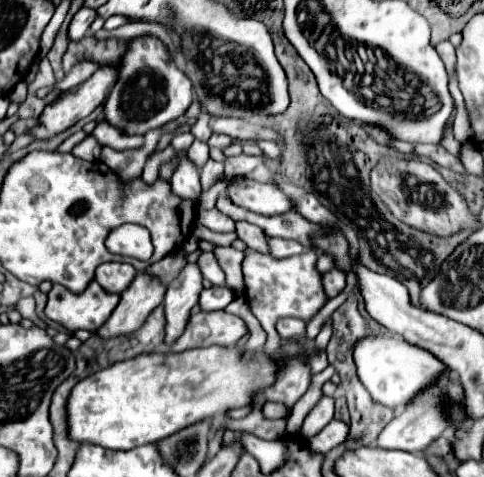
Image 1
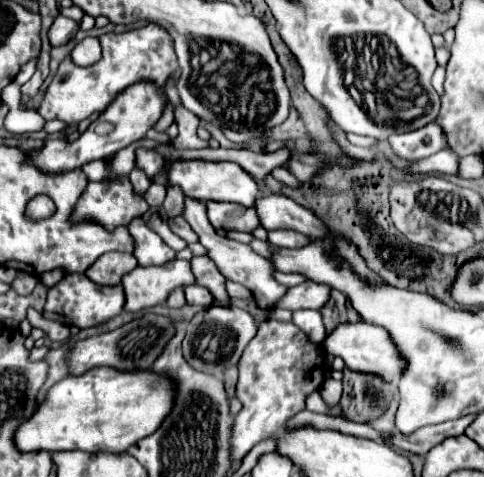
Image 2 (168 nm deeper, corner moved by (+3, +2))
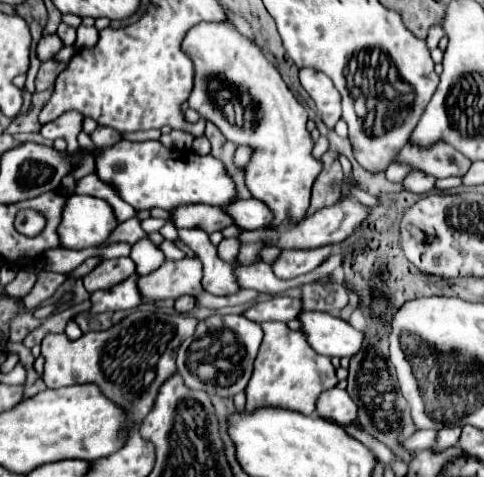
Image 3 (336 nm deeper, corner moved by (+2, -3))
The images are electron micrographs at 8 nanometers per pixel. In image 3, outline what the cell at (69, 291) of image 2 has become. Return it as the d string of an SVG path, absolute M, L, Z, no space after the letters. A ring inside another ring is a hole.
M137 274L129 280L109 288L109 290L97 290L91 294L91 310L93 314L101 312L117 312L117 310L131 310L141 304L141 296L137 294Z

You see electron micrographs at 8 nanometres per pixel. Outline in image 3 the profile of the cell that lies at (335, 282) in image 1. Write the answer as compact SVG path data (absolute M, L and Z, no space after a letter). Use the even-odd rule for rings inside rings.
M275 296L271 300L259 302L253 308L245 312L245 316L253 322L265 322L265 320L277 320L277 322L291 322L299 320L303 306L299 298L289 296Z

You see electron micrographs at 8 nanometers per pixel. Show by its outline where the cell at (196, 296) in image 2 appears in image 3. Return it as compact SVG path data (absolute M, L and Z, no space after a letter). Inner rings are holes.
M181 296L175 300L175 310L177 312L191 312L197 306L197 298L195 296Z

